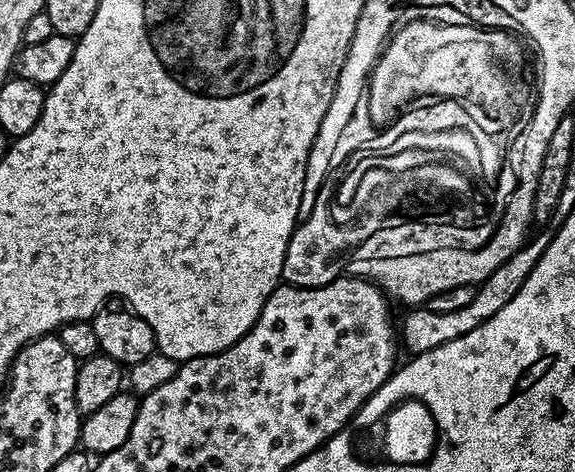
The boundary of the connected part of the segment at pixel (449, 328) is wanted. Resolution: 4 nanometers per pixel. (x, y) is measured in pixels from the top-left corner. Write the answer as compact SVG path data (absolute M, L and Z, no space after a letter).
M547 230L532 238L515 253L510 259L504 261L492 272L484 282L481 282L476 290L474 299L457 311L432 312L426 307L414 307L408 312L400 323L400 333L405 347L410 351L409 354L416 356L428 353L434 347L441 346L442 343L453 341L464 334L468 334L474 327L480 326L488 318L492 318L502 309L521 289L522 283L529 277L542 253L552 242L552 233Z

